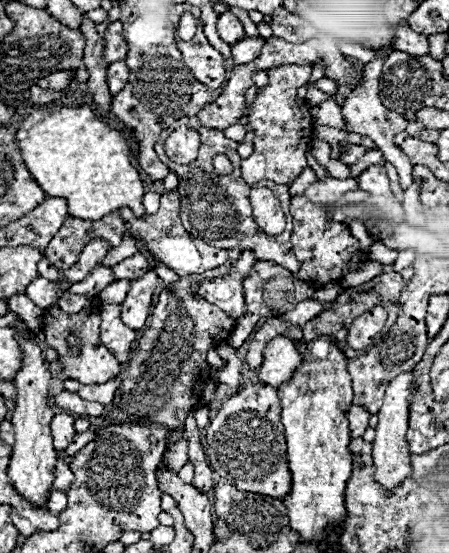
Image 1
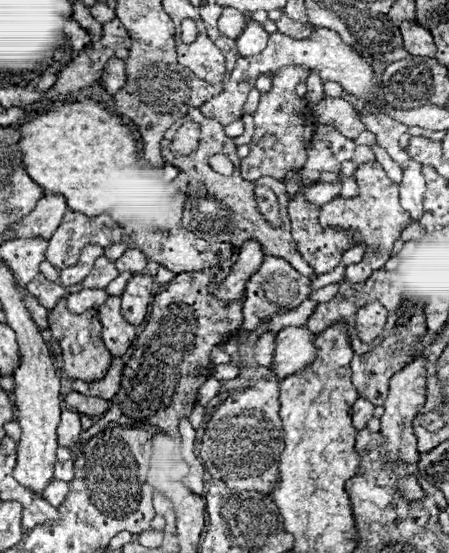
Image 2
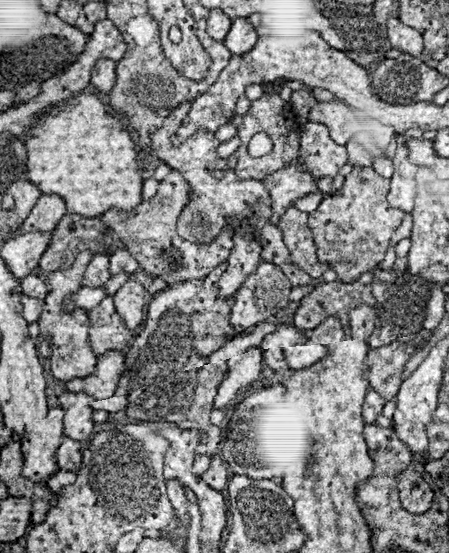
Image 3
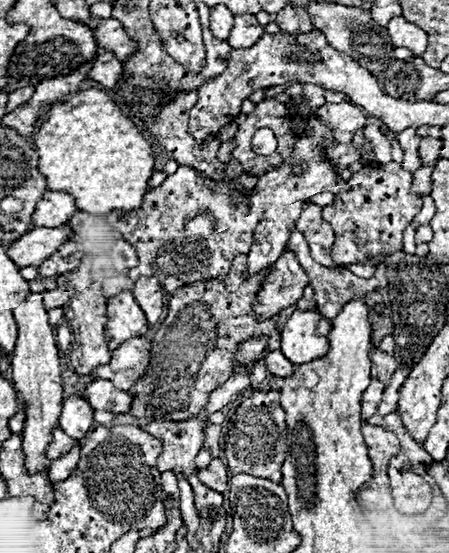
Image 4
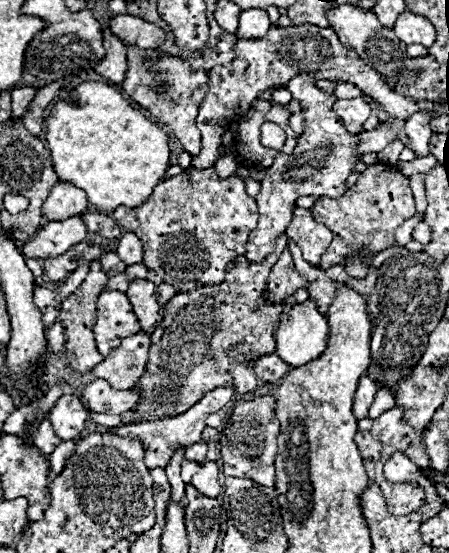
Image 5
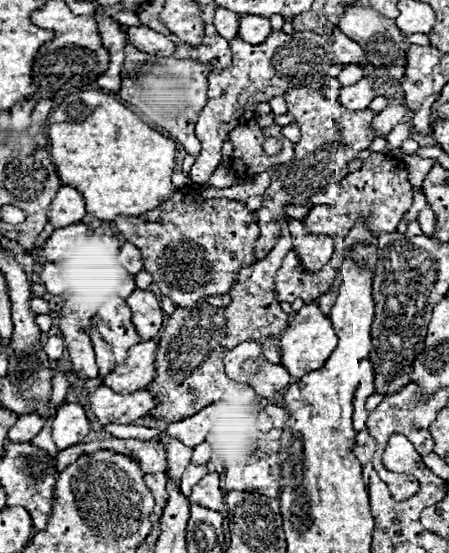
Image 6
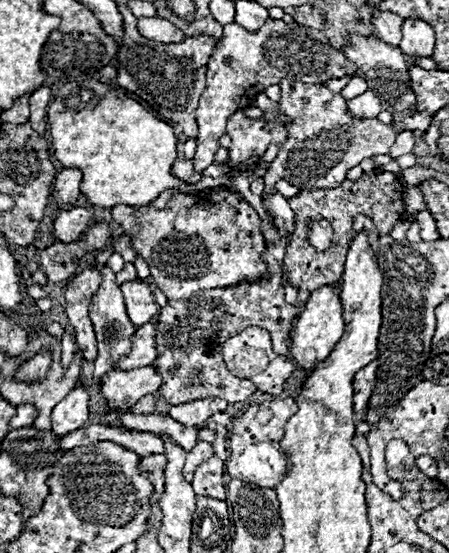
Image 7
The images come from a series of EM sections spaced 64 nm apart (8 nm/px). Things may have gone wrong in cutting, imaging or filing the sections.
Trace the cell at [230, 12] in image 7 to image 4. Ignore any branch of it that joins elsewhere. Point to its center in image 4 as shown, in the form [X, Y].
[222, 20]

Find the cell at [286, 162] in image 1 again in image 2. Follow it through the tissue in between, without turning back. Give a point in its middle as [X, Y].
[282, 113]

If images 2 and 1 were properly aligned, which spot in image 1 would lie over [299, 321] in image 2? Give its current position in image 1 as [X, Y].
[294, 324]

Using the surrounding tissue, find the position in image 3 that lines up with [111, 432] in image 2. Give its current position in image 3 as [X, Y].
[123, 429]

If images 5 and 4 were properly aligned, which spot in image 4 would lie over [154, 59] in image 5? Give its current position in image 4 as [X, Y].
[147, 62]

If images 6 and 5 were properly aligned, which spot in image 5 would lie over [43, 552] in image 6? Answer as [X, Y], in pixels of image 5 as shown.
[42, 541]

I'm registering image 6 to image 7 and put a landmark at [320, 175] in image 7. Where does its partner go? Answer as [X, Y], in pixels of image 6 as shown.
[322, 190]

